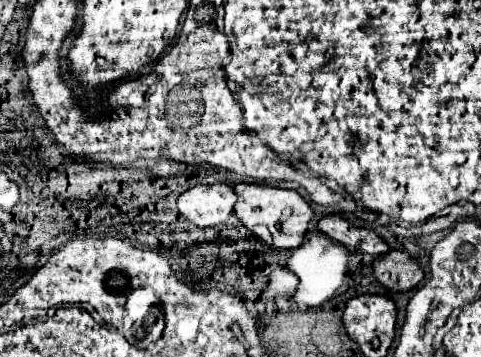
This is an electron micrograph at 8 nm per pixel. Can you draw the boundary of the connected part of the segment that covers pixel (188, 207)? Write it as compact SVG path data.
M226 183L196 185L178 197L180 213L198 227L212 227L232 215L236 193Z

